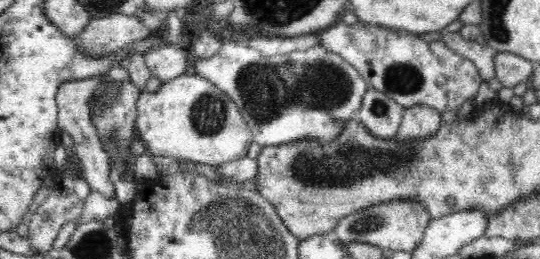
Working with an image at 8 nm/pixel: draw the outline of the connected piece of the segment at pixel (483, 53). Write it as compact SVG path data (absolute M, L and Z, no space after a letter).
M441 31L441 41L447 43L457 54L463 55L467 59L471 59L474 65L478 68L482 80L491 80L495 78L495 63L493 58L497 51L489 46L478 43L478 40L467 40L460 32L445 32Z

